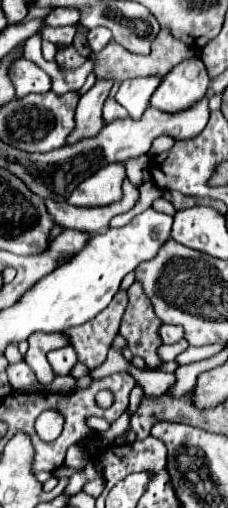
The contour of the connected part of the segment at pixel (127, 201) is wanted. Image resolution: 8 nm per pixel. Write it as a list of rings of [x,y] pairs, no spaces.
[[[127,177],[123,182],[122,190],[122,200],[110,206],[82,208],[55,200],[46,200],[46,206],[50,208],[50,216],[54,216],[54,222],[58,226],[78,230],[84,234],[98,234],[108,228],[112,216],[130,210],[132,204],[138,200],[138,188],[134,188]]]

